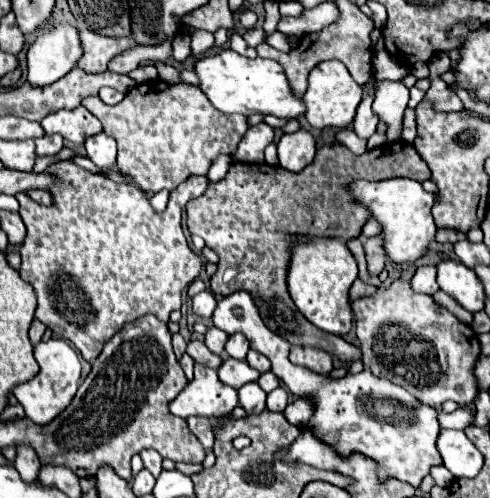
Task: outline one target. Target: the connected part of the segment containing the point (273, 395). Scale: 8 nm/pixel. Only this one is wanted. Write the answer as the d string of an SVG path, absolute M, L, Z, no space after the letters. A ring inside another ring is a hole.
M278 386L276 390L272 390L272 392L268 394L268 410L284 412L286 404L288 404L288 392L286 392L282 386Z

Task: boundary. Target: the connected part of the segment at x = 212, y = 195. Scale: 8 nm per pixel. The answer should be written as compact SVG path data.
M394 142L394 144L384 144L380 148L368 150L362 156L354 156L346 146L342 144L332 144L332 146L322 146L316 152L316 158L310 166L306 166L302 172L286 172L280 166L268 166L268 164L244 164L244 162L234 162L226 174L224 180L220 182L210 182L206 192L190 200L186 204L188 212L188 230L190 234L202 236L206 246L212 248L220 260L218 260L218 270L210 278L210 290L218 296L232 294L236 290L246 290L254 296L260 316L264 324L288 340L292 346L314 346L320 350L326 350L340 362L348 364L354 360L362 360L362 352L358 346L346 342L342 336L328 334L314 324L310 324L294 306L294 302L288 296L286 290L286 234L310 234L310 236L334 236L334 238L356 238L360 236L360 230L364 222L370 218L370 214L364 208L358 208L344 190L350 180L356 178L366 178L366 180L384 180L384 178L396 178L396 176L418 176L420 182L430 178L430 170L426 168L426 162L416 154L412 144L406 142Z

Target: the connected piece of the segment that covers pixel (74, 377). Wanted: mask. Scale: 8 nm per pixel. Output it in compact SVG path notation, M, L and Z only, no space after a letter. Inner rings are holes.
M50 338L46 342L38 342L34 346L34 358L40 364L40 372L26 384L14 388L14 396L22 404L26 416L36 424L52 422L74 398L80 382L80 360L76 352L68 346L68 342Z

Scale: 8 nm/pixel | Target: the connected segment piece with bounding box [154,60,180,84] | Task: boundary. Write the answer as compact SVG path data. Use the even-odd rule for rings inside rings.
M156 60L154 66L156 66L156 70L158 70L158 74L160 74L162 80L166 80L166 82L176 82L176 84L180 82L180 80L178 80L178 70L176 70L174 66L170 66L170 64L166 64L166 62L160 62L160 60Z

